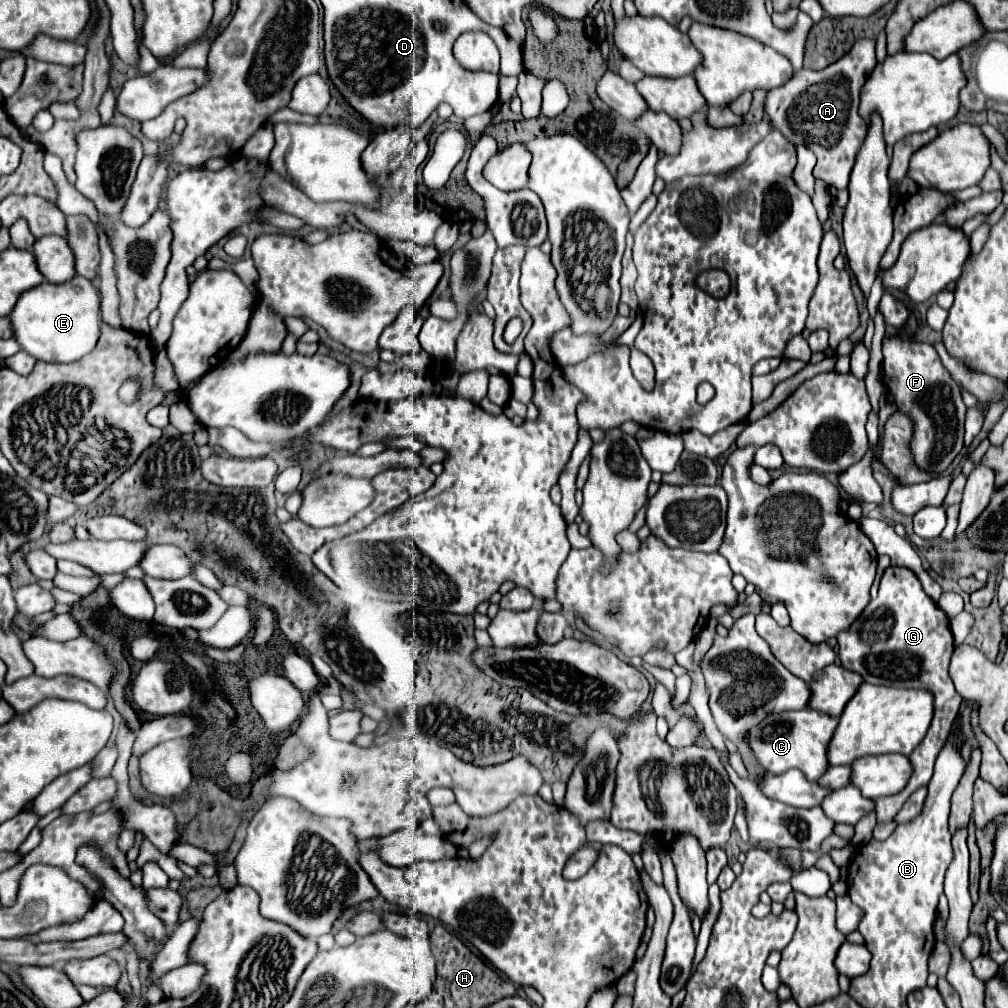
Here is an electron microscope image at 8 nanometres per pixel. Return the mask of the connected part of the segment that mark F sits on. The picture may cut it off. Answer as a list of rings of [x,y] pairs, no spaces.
[[[885,337],[881,367],[883,385],[893,395],[897,411],[909,415],[913,421],[913,437],[909,441],[913,463],[927,473],[945,473],[963,449],[965,405],[959,385],[953,377],[949,377],[949,371],[941,365],[941,359],[931,343]]]

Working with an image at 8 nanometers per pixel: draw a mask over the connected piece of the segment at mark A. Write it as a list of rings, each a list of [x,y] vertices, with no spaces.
[[[875,37],[861,39],[845,57],[841,57],[841,61],[835,61],[821,71],[801,69],[789,83],[779,89],[771,89],[765,101],[765,115],[771,119],[771,125],[777,127],[791,143],[803,143],[813,149],[817,155],[813,175],[837,189],[847,187],[855,157],[867,135],[865,121],[859,117],[857,109],[861,87],[873,71],[873,65],[877,65]]]

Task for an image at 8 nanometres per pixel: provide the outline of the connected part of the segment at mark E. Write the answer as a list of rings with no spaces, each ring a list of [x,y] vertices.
[[[73,277],[61,285],[43,281],[27,293],[21,293],[21,299],[17,299],[11,311],[13,337],[21,345],[21,351],[39,361],[71,363],[95,349],[101,333],[99,313],[101,297],[93,281],[85,277]]]

